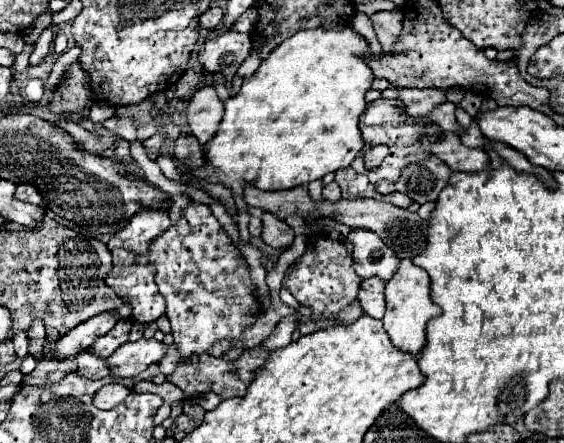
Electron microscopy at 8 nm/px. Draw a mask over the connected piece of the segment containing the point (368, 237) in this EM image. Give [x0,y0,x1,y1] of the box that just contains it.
[348,230,400,280]

